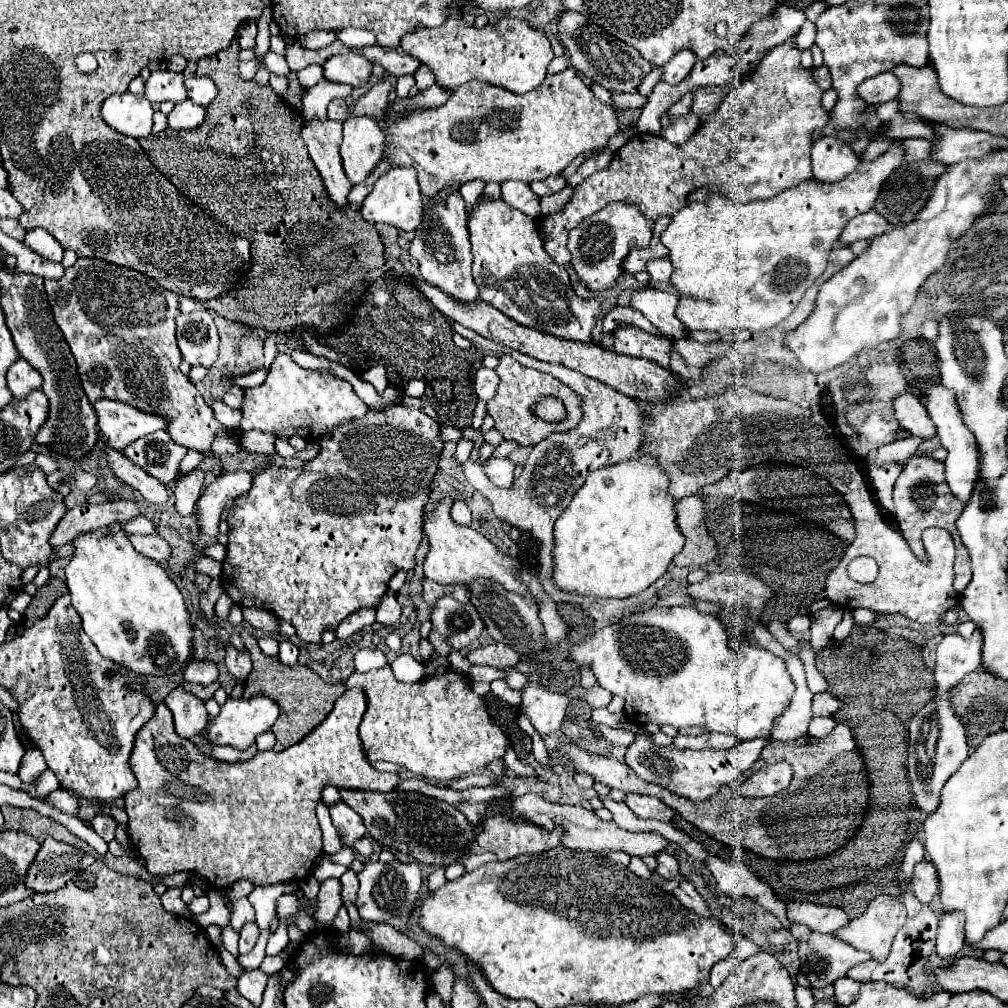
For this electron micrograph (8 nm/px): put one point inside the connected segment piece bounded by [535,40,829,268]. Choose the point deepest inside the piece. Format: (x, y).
(758, 142)

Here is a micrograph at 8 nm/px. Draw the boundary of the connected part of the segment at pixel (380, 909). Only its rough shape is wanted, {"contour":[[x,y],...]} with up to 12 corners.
{"contour":[[367,862],[363,920],[409,932],[421,890],[417,864]]}

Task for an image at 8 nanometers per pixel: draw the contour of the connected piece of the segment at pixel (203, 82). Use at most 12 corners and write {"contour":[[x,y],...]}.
{"contour":[[187,76],[189,100],[209,106],[217,84],[209,76]]}

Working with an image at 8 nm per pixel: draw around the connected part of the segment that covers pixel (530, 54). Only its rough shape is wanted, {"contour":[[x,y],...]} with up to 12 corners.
{"contour":[[455,8],[401,48],[455,92],[481,80],[525,94],[553,50],[525,20],[475,28]]}

